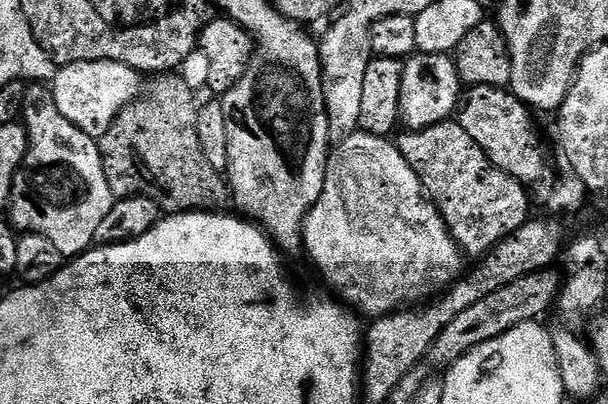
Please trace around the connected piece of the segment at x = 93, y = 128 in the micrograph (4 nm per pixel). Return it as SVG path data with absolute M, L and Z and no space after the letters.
M83 61L82 63L66 63L54 74L51 90L55 97L55 105L59 105L59 113L71 121L83 133L100 137L111 129L111 125L119 117L119 113L129 103L134 103L143 91L142 72L115 61Z

